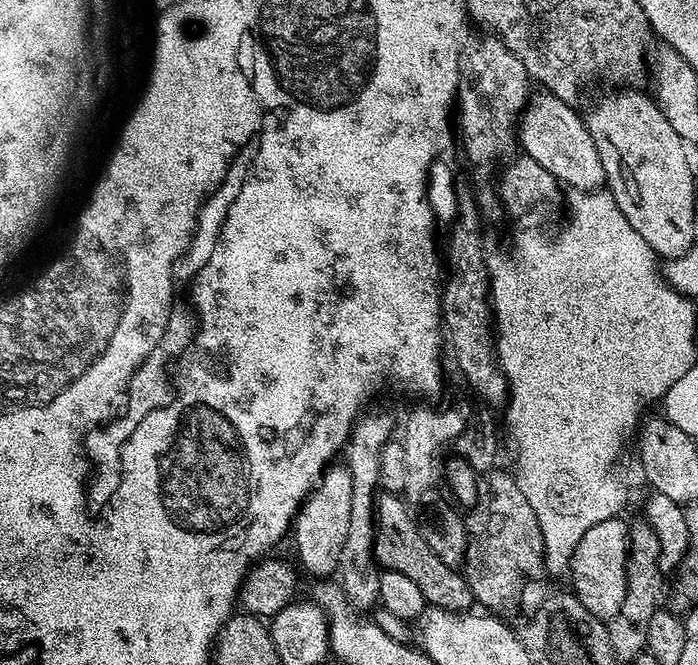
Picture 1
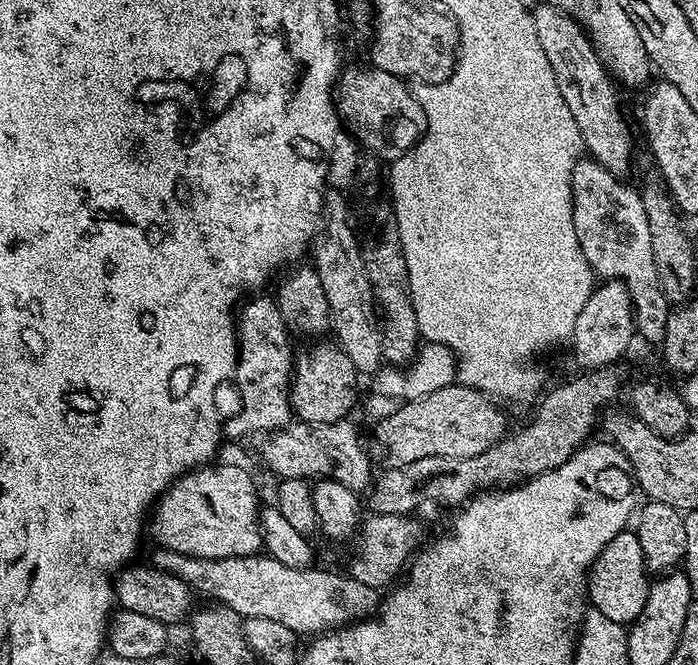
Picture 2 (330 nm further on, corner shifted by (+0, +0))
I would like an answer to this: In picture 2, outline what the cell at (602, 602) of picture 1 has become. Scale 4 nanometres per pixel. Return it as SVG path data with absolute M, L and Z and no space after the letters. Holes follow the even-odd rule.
M625 530L610 538L598 554L598 558L588 570L588 600L591 607L597 608L610 622L618 622L625 626L642 614L642 606L646 606L646 598L650 587L650 573L642 554L642 542L638 542L635 531Z

